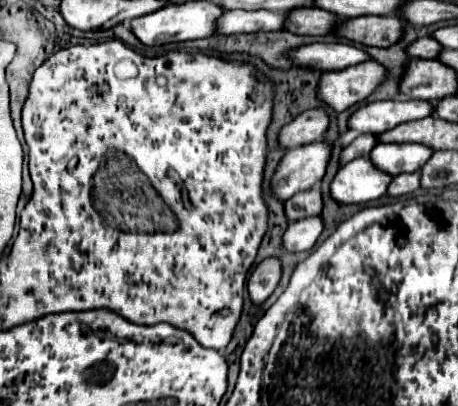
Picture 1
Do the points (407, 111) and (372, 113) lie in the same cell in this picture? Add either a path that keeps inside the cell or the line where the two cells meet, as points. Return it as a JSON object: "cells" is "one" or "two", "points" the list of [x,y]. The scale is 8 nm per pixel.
{"cells":"one","points":[[390,116]]}

